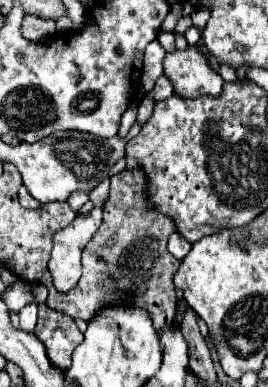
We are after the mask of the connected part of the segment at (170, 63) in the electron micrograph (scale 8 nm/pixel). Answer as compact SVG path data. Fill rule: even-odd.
M196 46L170 52L164 58L164 76L168 76L174 94L182 98L220 96L224 80L220 74L208 68L206 56Z

